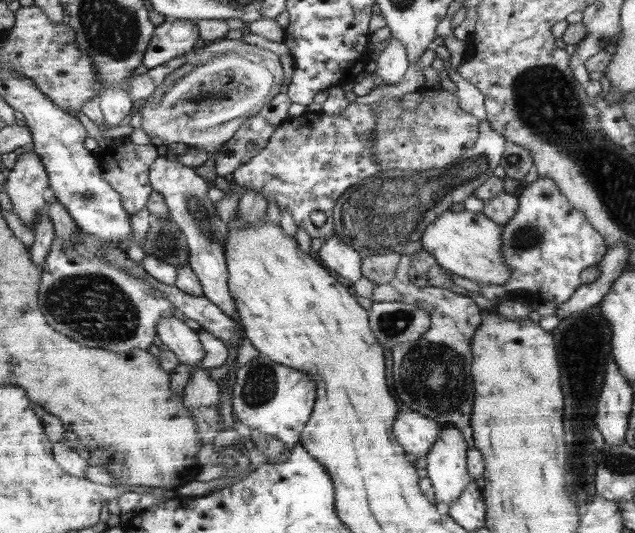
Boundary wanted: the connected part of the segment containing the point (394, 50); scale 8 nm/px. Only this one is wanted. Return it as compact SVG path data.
M390 37L387 42L387 47L373 62L372 70L376 76L385 80L386 84L393 86L403 80L411 62L408 59L407 47L403 46L401 41Z

